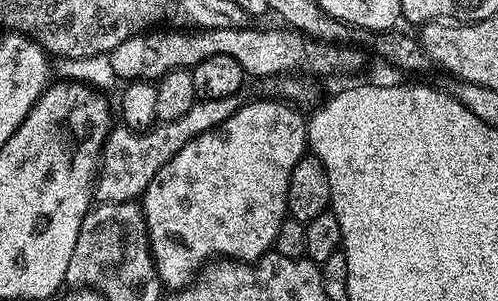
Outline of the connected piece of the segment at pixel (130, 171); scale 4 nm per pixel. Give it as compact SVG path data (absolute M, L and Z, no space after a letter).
M239 95L209 100L197 99L196 103L190 106L190 110L182 114L182 118L161 120L151 128L143 130L123 126L113 127L108 133L100 155L100 171L96 173L94 185L95 199L102 204L117 204L127 200L139 201L143 197L146 186L152 184L154 174L158 174L158 170L162 170L162 166L166 166L166 162L170 162L170 158L174 158L174 154L178 154L178 150L182 150L186 142L226 122L230 114L240 109L241 103Z

